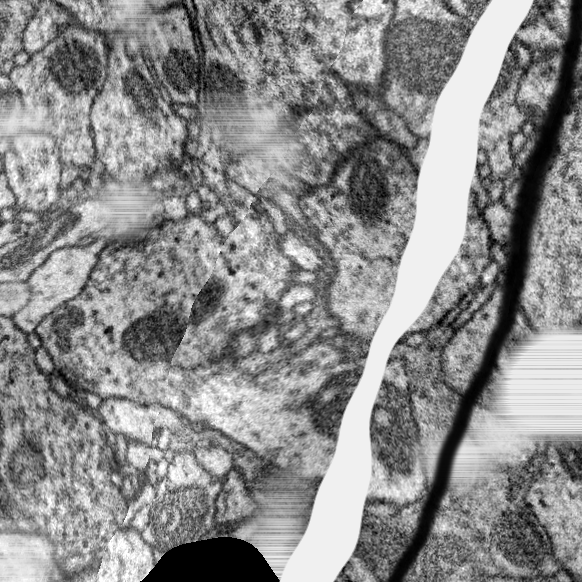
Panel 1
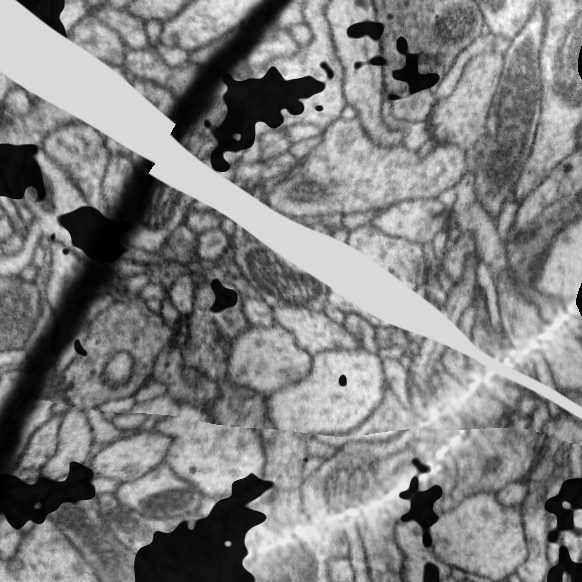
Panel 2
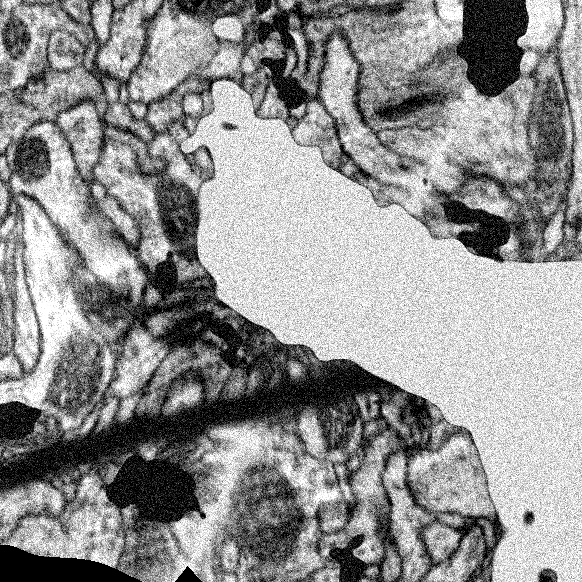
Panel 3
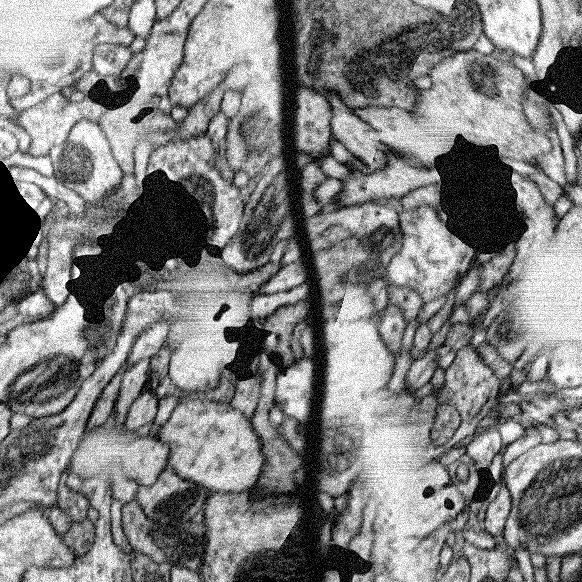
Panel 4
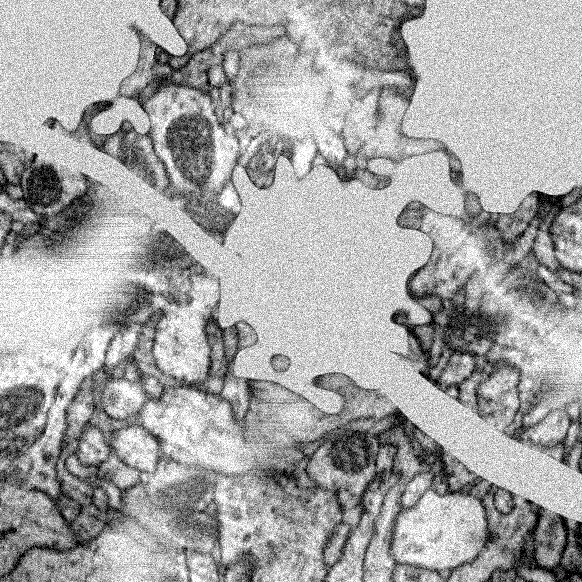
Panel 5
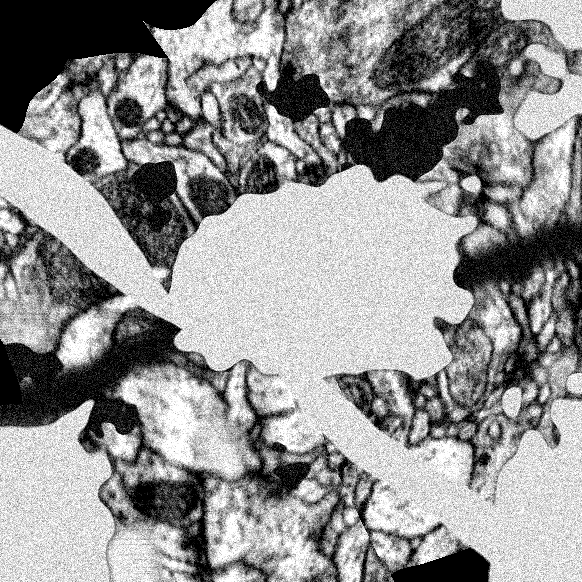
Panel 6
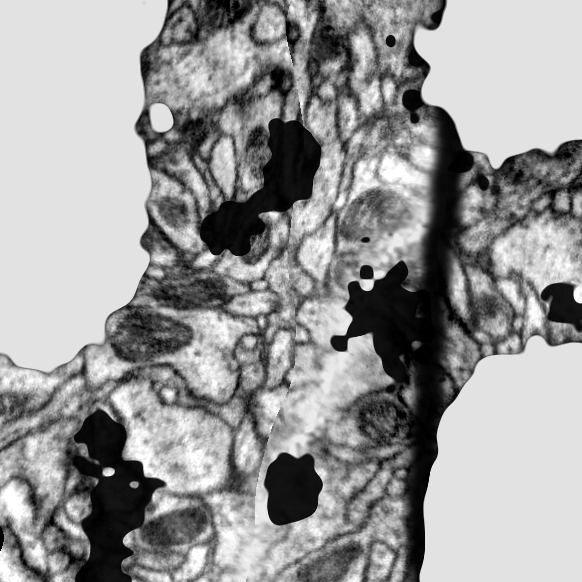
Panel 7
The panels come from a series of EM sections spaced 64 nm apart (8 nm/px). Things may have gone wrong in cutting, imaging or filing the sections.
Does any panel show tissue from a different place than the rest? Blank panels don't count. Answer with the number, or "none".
1

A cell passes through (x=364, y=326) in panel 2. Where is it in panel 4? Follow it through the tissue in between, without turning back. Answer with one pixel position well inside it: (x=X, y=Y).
(x=392, y=323)

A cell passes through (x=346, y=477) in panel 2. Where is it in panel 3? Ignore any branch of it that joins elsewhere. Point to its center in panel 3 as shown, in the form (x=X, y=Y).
(x=336, y=422)

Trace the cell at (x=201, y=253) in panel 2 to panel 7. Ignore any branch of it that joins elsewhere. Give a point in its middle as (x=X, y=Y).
(x=253, y=304)

